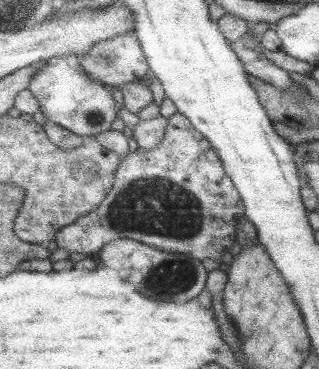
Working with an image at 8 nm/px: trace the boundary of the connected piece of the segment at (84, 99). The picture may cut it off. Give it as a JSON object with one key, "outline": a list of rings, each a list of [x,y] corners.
{"outline":[[[76,54],[53,57],[34,78],[31,90],[41,101],[46,119],[59,123],[74,133],[90,137],[110,131],[121,112],[114,91],[92,77]]]}

